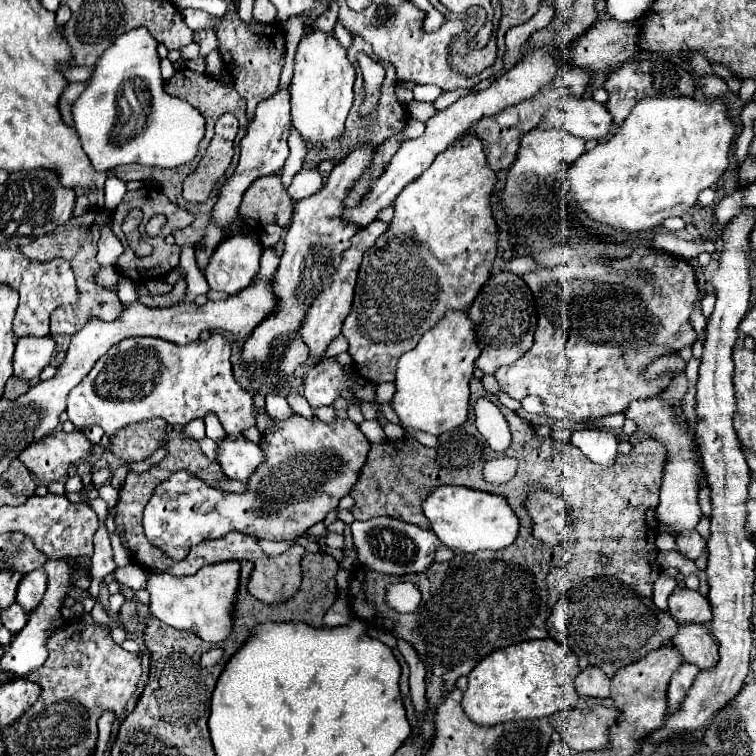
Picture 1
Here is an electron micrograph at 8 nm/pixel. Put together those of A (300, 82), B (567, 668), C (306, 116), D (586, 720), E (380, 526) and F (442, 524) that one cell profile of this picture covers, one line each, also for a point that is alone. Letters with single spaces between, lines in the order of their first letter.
A C
B
D
E
F

